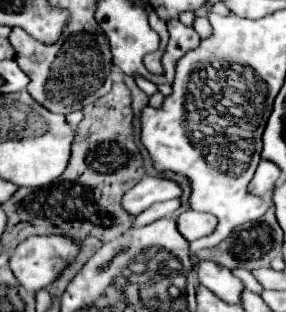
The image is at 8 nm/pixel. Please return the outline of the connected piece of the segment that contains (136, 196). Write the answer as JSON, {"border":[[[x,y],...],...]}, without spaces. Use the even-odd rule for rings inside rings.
{"border":[[[145,176],[139,184],[135,184],[125,194],[123,206],[125,206],[125,210],[129,210],[129,214],[137,216],[137,214],[145,212],[149,206],[153,206],[155,202],[171,200],[177,196],[181,196],[181,186],[177,182],[159,178],[159,176]]]}

